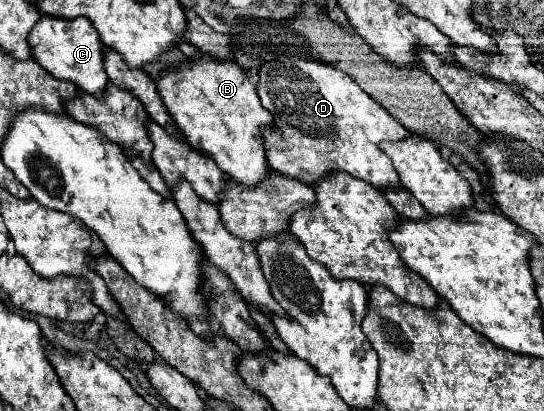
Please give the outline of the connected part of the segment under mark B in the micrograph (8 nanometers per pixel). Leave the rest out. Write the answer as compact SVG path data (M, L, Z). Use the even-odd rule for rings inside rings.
M205 55L163 75L157 89L187 143L195 151L209 155L233 181L243 187L257 187L273 173L267 165L261 127L275 129L275 123L271 113L261 105L255 85L251 85L239 65Z

